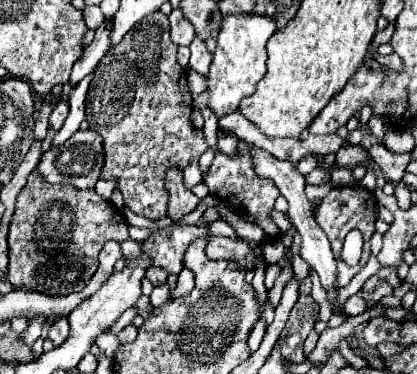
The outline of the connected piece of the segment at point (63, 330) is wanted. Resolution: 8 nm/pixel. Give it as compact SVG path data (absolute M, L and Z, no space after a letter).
M61 318L55 324L51 324L51 328L49 328L49 340L55 346L61 346L67 340L67 336L69 336L69 322L67 322L67 318Z

